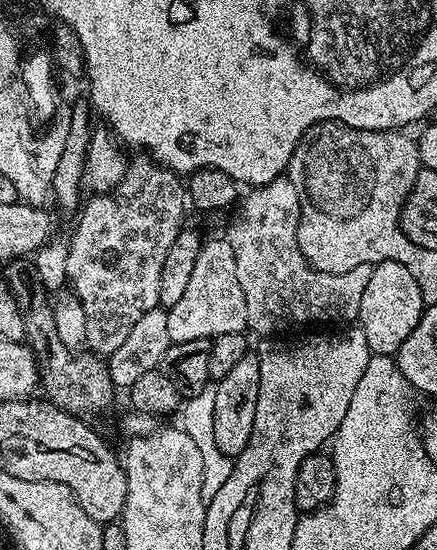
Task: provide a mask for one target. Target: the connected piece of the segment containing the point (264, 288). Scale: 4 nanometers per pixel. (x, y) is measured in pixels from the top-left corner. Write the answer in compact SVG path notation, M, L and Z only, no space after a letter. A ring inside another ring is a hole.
M288 175L277 176L271 182L250 187L249 192L240 197L241 213L237 221L229 228L227 239L231 250L235 250L235 270L239 274L239 286L243 286L246 300L257 304L257 308L249 308L245 319L246 329L251 333L258 332L264 338L281 334L284 328L292 326L296 320L306 320L309 324L333 324L329 326L345 326L357 320L359 302L363 302L363 290L373 273L373 265L360 264L355 270L347 270L338 276L326 276L303 266L301 253L291 246L291 220L289 224L289 204L291 208L291 185ZM268 301L276 302L277 308L265 308Z

